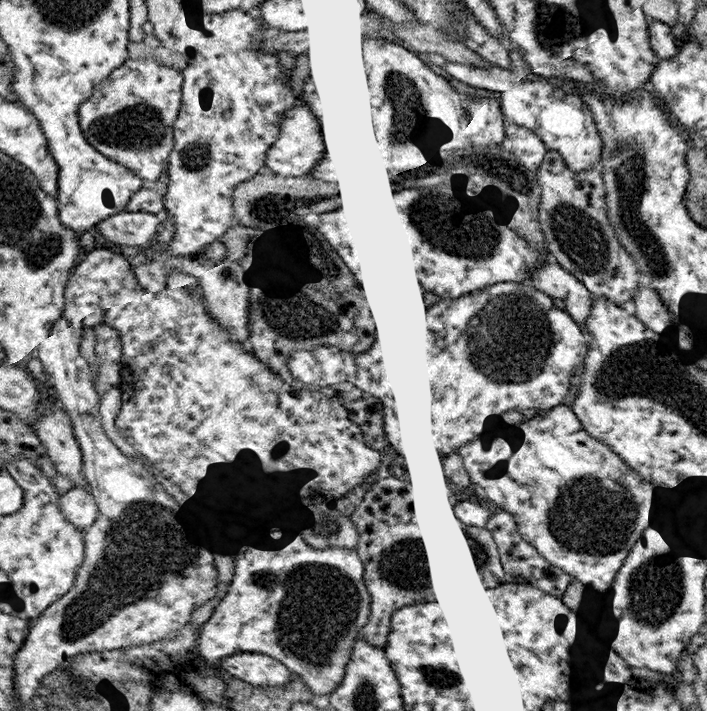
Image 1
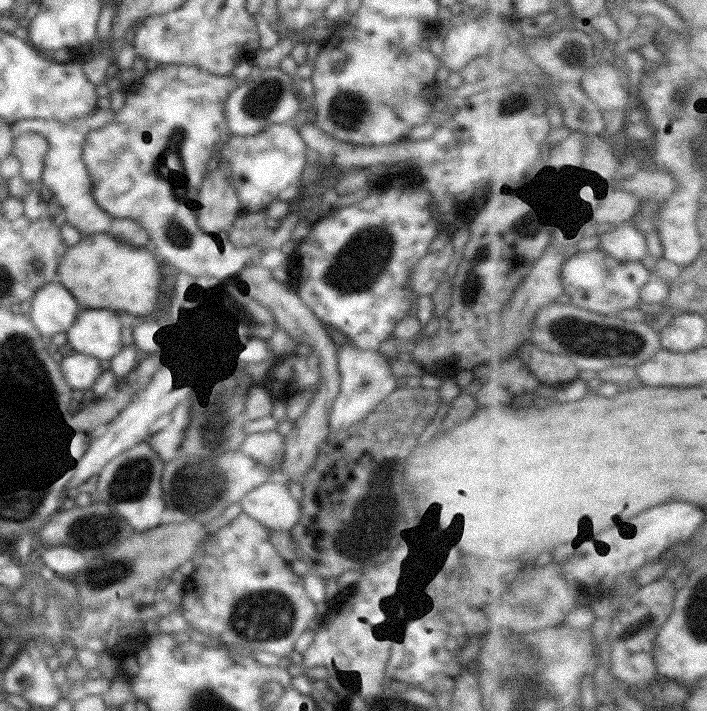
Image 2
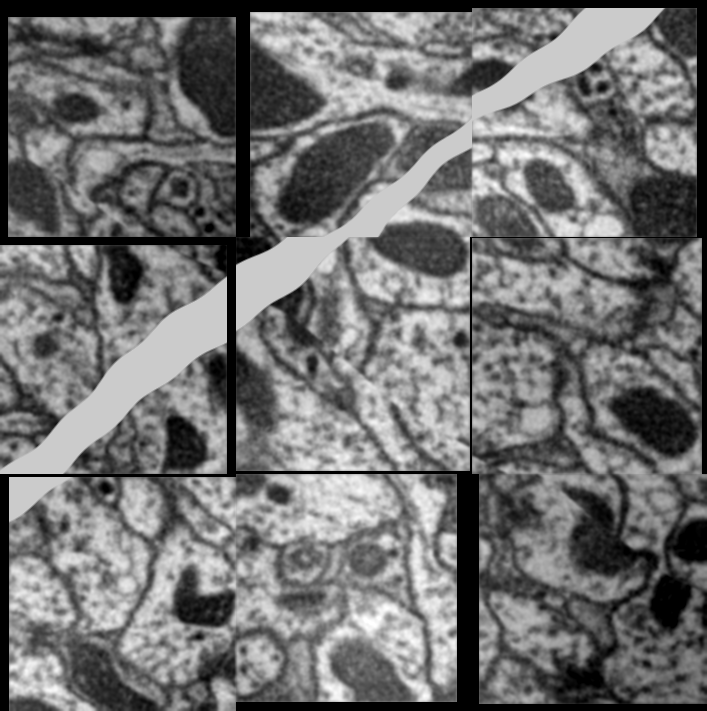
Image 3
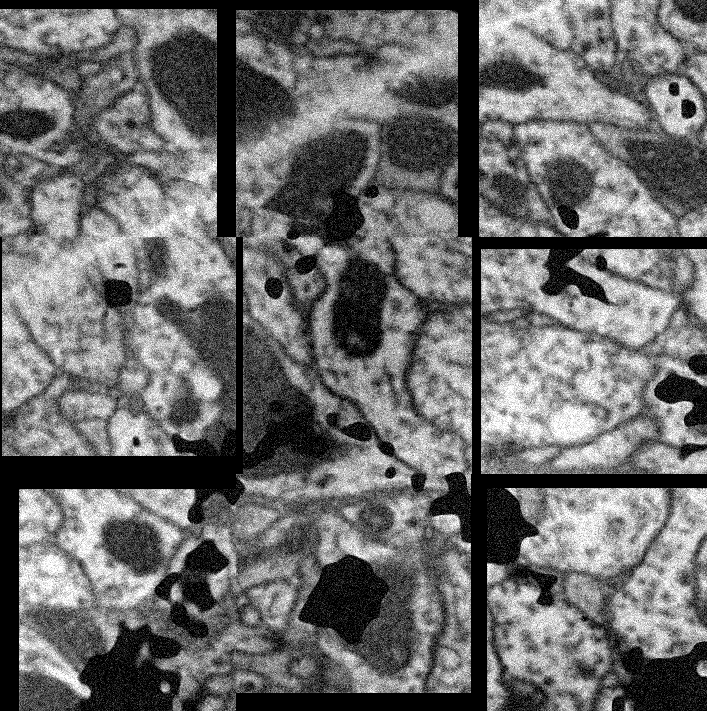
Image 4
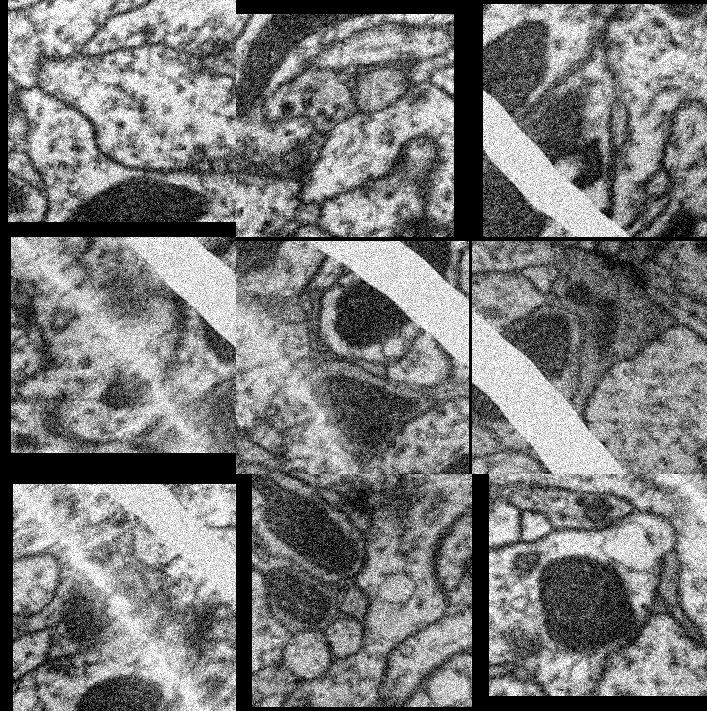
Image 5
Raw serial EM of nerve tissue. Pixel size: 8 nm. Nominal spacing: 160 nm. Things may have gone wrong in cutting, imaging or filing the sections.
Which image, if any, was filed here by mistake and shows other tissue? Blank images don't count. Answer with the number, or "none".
2

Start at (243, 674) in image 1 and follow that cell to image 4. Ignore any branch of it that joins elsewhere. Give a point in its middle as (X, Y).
(275, 601)

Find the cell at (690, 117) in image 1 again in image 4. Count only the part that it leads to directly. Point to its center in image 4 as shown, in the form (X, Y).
(650, 49)

